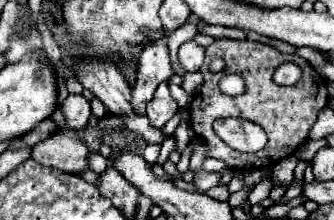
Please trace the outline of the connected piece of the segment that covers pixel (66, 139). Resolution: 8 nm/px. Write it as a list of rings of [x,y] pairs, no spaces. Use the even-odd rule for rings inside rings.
[[[60,106],[52,114],[52,120],[58,124],[58,132],[54,132],[48,140],[44,140],[36,148],[32,148],[32,158],[42,166],[52,166],[52,168],[64,170],[64,172],[86,170],[90,150],[80,140],[80,134],[66,126]]]

